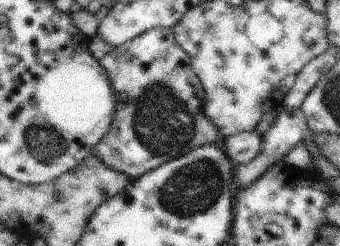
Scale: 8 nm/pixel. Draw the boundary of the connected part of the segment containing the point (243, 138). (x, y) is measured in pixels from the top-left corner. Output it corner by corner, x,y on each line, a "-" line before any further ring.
243,131
221,139
223,152
232,160
235,168
249,164
261,150
262,137
255,131

